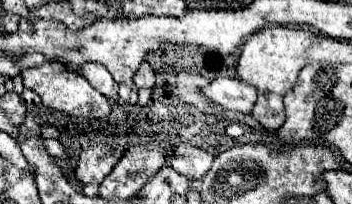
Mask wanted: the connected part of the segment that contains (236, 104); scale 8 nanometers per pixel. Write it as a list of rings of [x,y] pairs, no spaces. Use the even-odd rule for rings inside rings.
[[[216,77],[208,87],[202,89],[202,93],[210,101],[222,105],[224,109],[232,109],[240,113],[252,113],[258,95],[256,87],[232,77]]]

